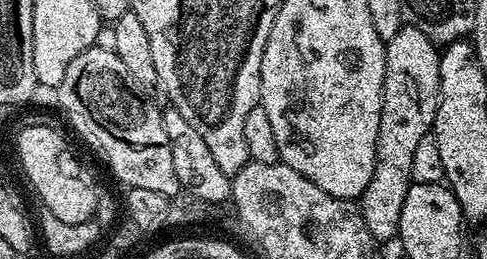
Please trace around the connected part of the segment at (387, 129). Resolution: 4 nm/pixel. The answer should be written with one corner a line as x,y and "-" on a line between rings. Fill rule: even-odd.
403,26
396,38
385,41
386,77
382,113
376,138
376,166
372,182
360,198
362,217
375,241
394,240
400,226
400,210
411,186
412,157
420,138
431,135
440,90
440,48
420,30

